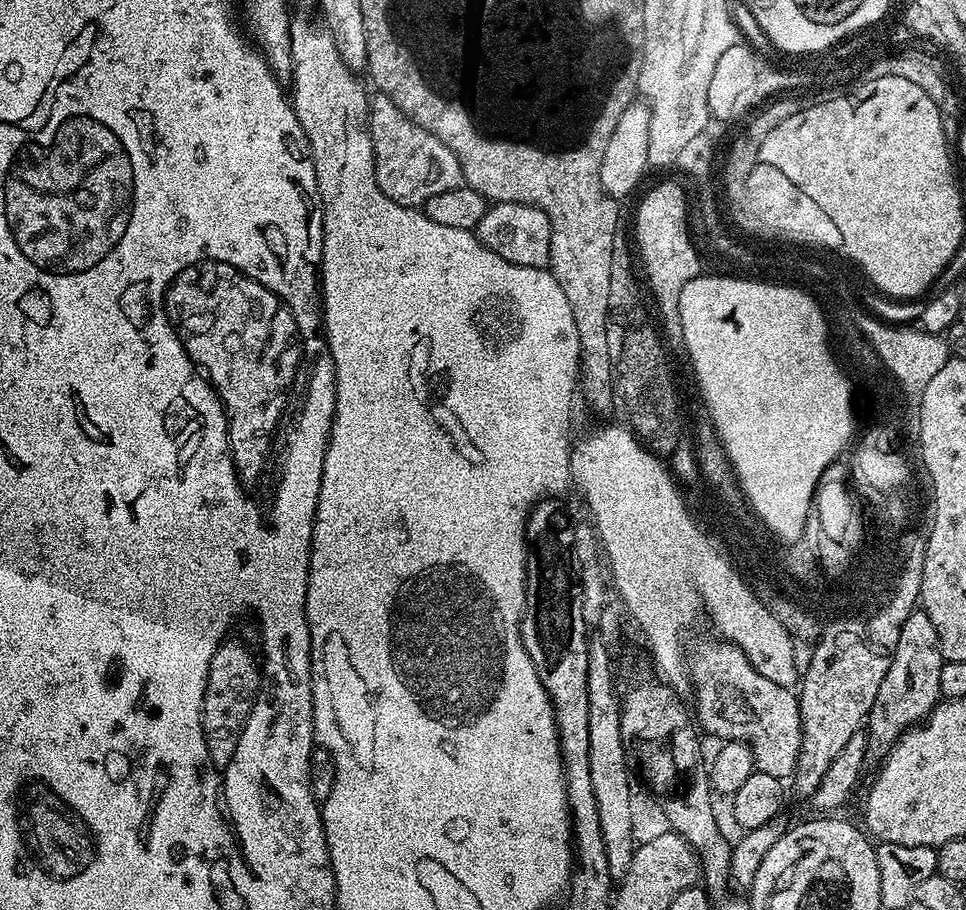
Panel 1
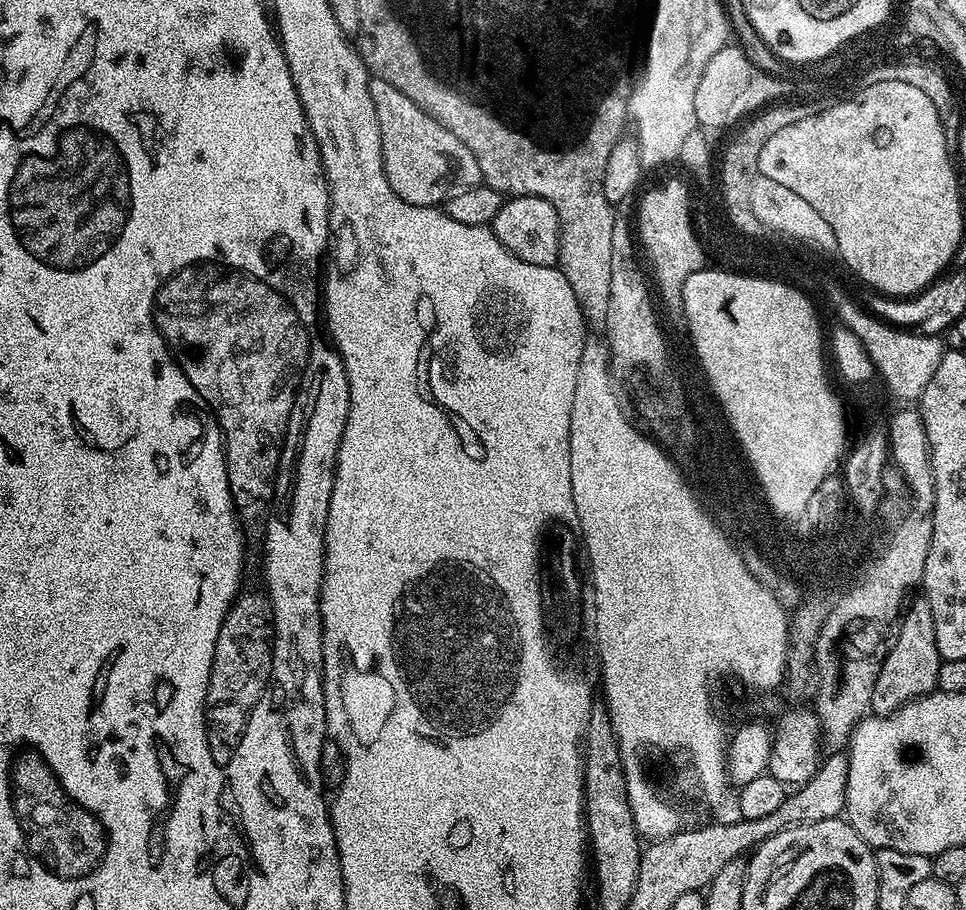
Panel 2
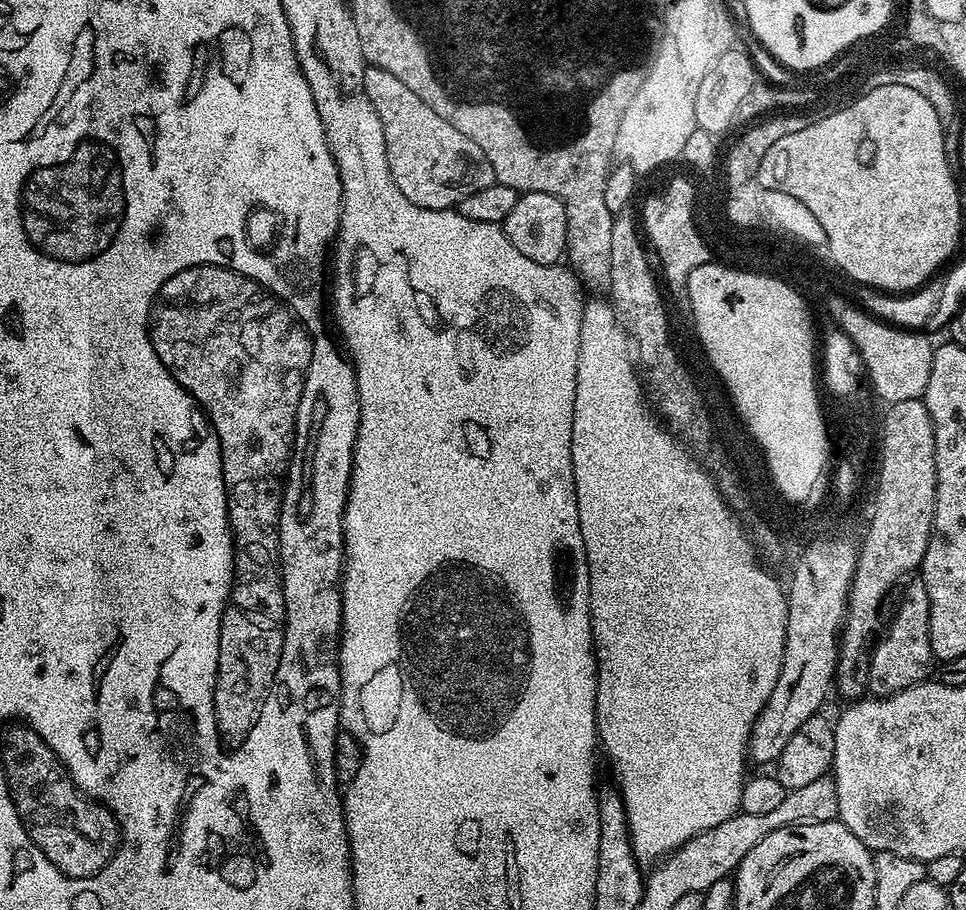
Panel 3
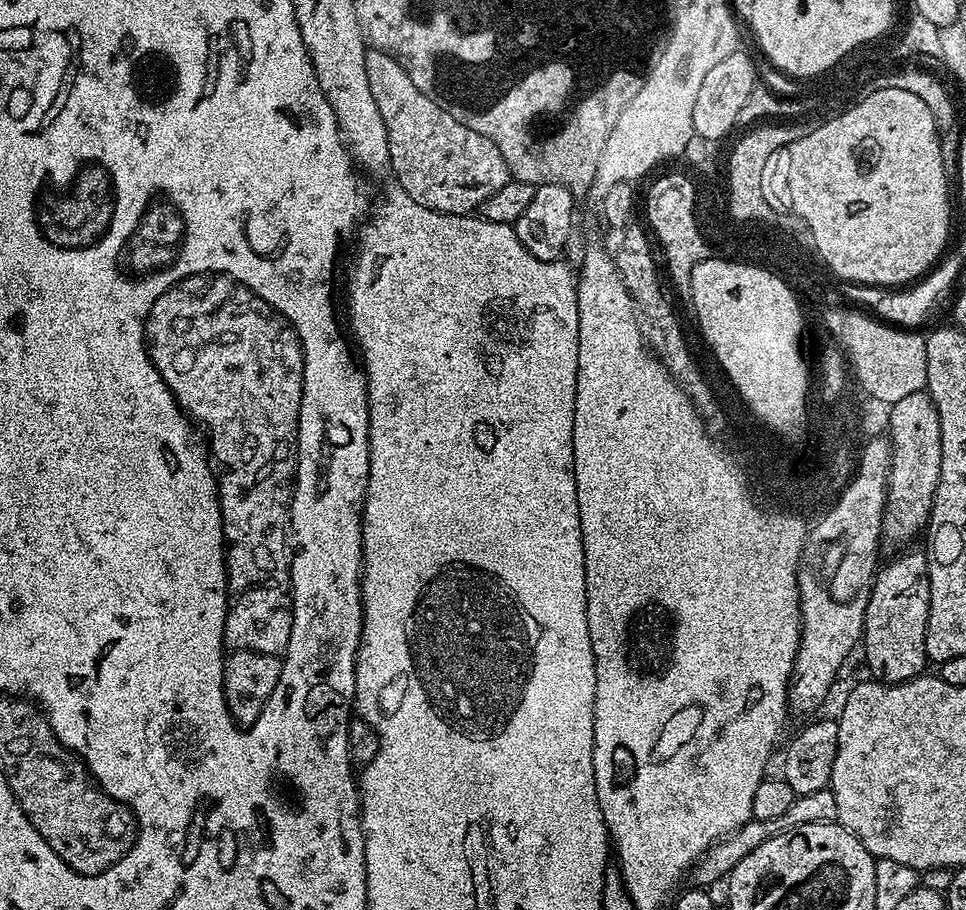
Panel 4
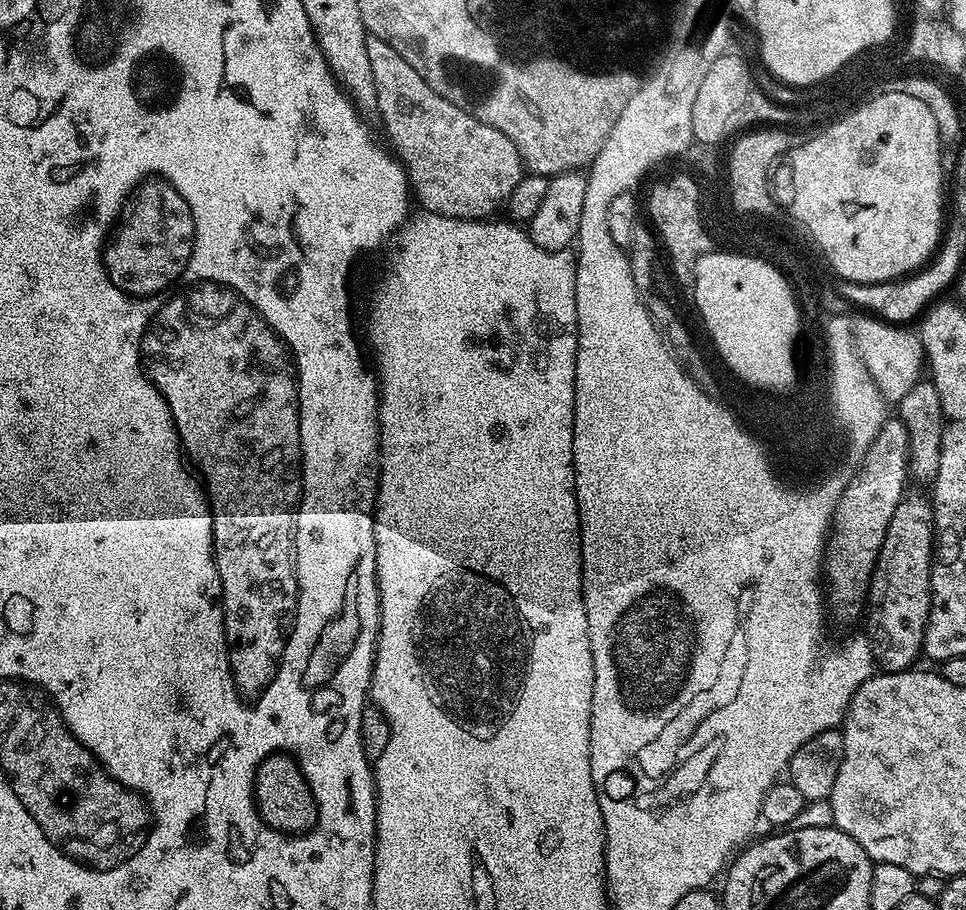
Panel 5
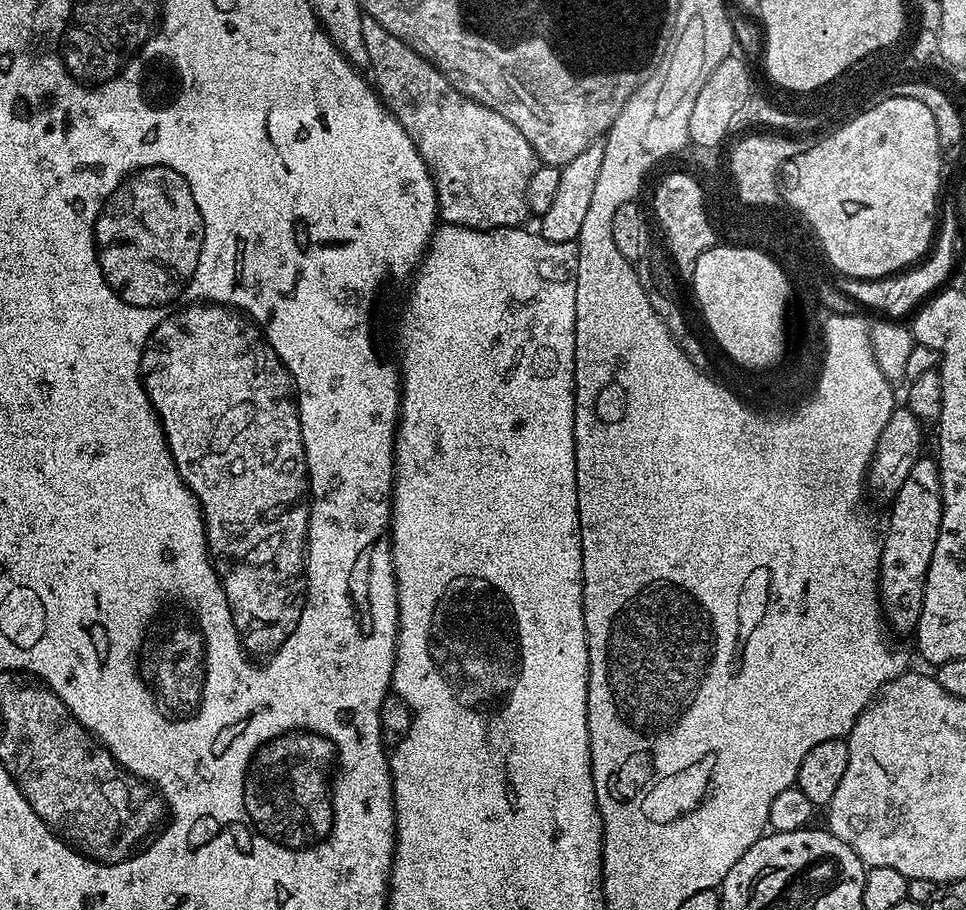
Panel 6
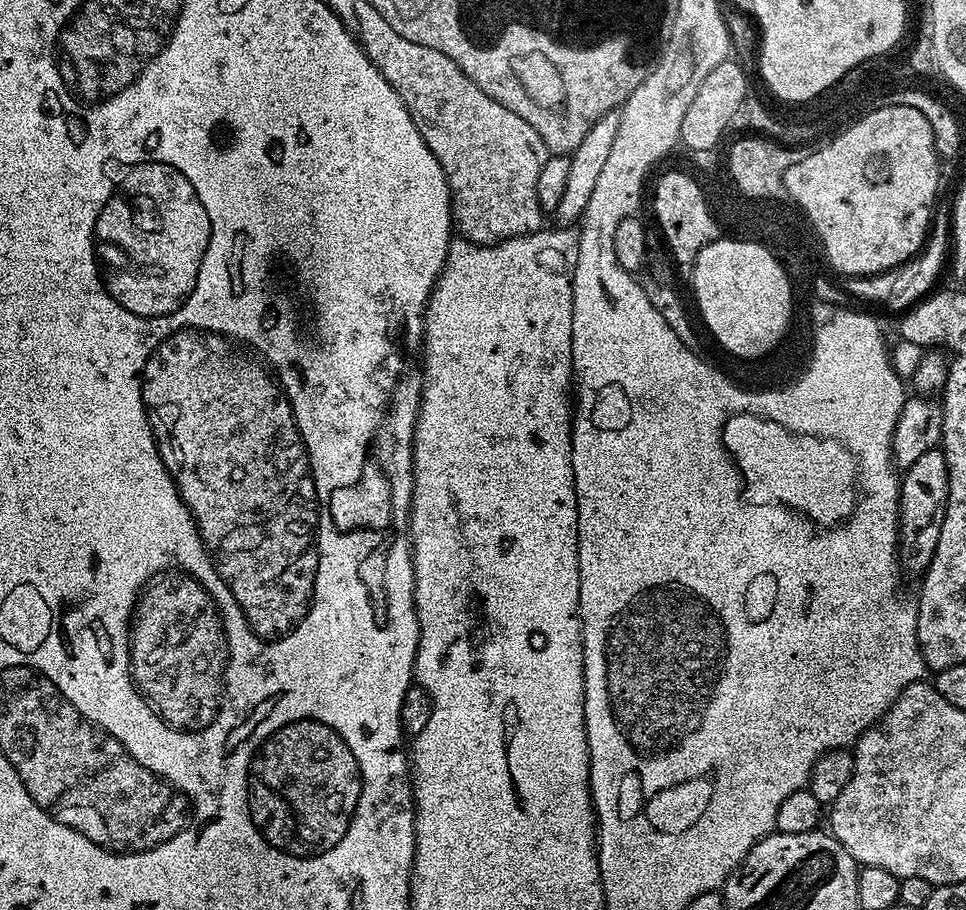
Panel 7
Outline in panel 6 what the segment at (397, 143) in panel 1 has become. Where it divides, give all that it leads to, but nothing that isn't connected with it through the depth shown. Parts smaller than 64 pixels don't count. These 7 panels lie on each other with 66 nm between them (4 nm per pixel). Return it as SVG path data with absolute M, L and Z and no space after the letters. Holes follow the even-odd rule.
M362 15L362 42L366 42L368 68L370 69L370 76L372 72L373 77L371 76L371 79L374 81L375 91L380 93L381 100L394 114L394 118L398 118L402 130L406 130L406 134L410 134L418 154L422 154L422 162L426 162L426 166L430 170L432 181L436 187L436 210L439 219L446 224L457 224L463 228L477 228L478 230L515 228L523 225L525 223L524 219L529 219L530 216L526 206L526 186L530 186L530 178L536 173L538 161L535 150L530 146L530 142L526 142L522 130L518 130L518 126L514 126L514 122L502 118L502 114L498 114L494 110L474 102L469 96L461 94L429 60L422 58L414 50L410 50L410 46L406 46L406 42L394 38L394 34L390 34L390 30L386 30L373 16Z

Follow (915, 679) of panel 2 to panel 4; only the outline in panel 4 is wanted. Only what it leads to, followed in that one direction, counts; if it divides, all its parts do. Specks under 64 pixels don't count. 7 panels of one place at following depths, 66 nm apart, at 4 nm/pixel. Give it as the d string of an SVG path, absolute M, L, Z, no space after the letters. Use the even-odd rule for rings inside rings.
M904 550L901 556L896 556L888 565L881 567L877 571L876 579L872 581L872 593L868 599L866 606L866 614L864 615L864 634L862 637L862 649L864 648L864 660L868 663L871 679L878 680L882 684L900 684L903 680L913 680L916 676L921 675L925 671L924 664L929 663L926 654L926 622L930 618L930 582L928 581L928 553L920 550L920 552L908 552L912 550Z

